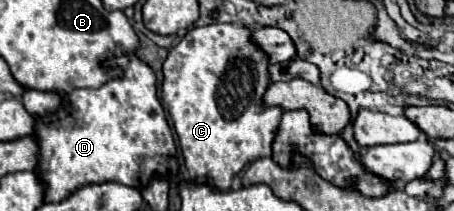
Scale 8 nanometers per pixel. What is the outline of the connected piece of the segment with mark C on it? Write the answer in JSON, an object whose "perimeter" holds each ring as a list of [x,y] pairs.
{"perimeter":[[[209,24],[191,28],[175,44],[163,62],[161,100],[173,120],[185,168],[193,180],[213,180],[217,188],[231,188],[231,180],[249,162],[271,156],[273,132],[281,120],[279,106],[265,106],[263,94],[271,84],[269,56],[253,42],[251,30],[243,24]]]}

